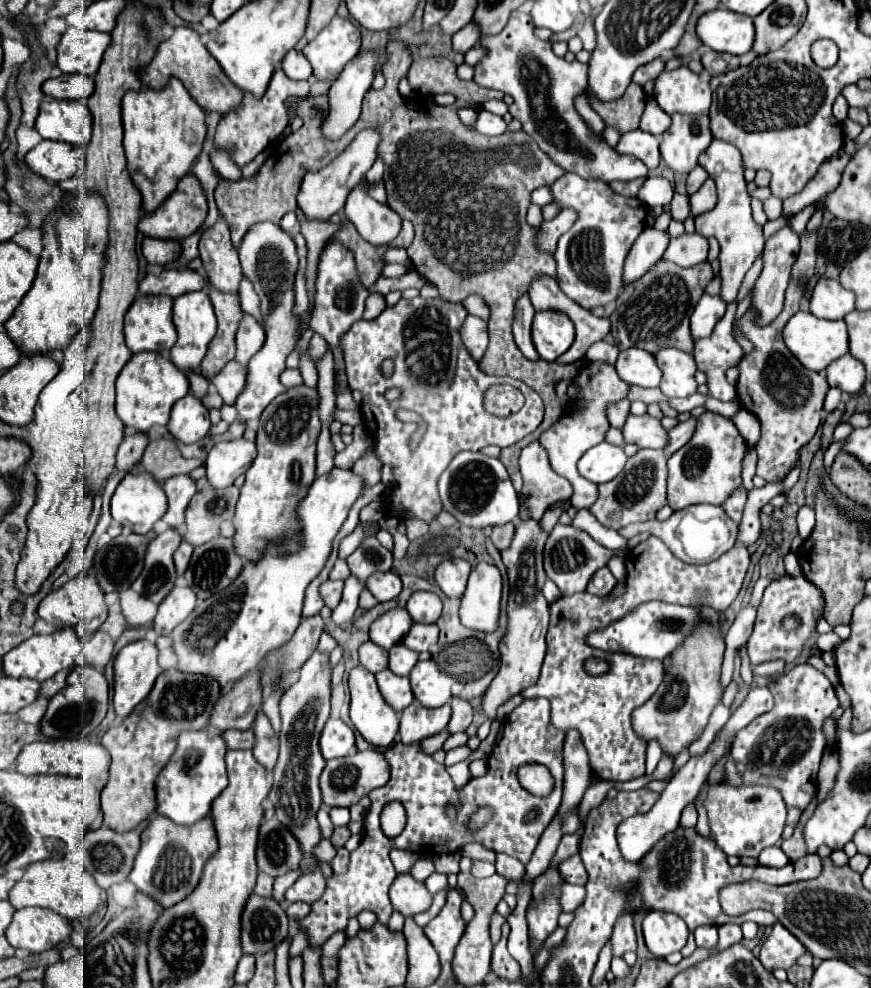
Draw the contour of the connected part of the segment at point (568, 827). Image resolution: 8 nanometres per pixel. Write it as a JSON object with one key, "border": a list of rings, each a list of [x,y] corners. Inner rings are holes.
{"border":[[[568,731],[566,739],[564,739],[564,749],[562,749],[562,757],[564,757],[564,797],[558,809],[558,817],[562,821],[562,833],[574,833],[580,827],[580,819],[578,819],[578,805],[584,797],[584,791],[592,785],[590,779],[590,765],[588,765],[588,753],[582,745],[582,739],[578,735],[578,731]]]}

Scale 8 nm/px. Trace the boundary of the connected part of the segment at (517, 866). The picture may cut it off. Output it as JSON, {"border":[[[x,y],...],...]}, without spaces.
{"border":[[[496,853],[496,873],[506,877],[508,881],[520,879],[524,875],[524,865],[506,853]]]}

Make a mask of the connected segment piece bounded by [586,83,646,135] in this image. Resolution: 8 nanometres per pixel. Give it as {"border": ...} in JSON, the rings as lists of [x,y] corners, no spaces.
{"border":[[[630,83],[626,93],[614,101],[600,101],[590,93],[586,93],[586,97],[588,97],[590,107],[602,117],[602,121],[608,127],[616,127],[620,135],[624,135],[626,131],[638,129],[644,103],[646,103],[646,93],[640,85]]]}

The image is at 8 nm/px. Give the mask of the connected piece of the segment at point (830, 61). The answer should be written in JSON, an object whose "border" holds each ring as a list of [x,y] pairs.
{"border":[[[818,39],[811,46],[811,57],[813,61],[821,68],[830,68],[838,60],[839,49],[830,39]]]}

